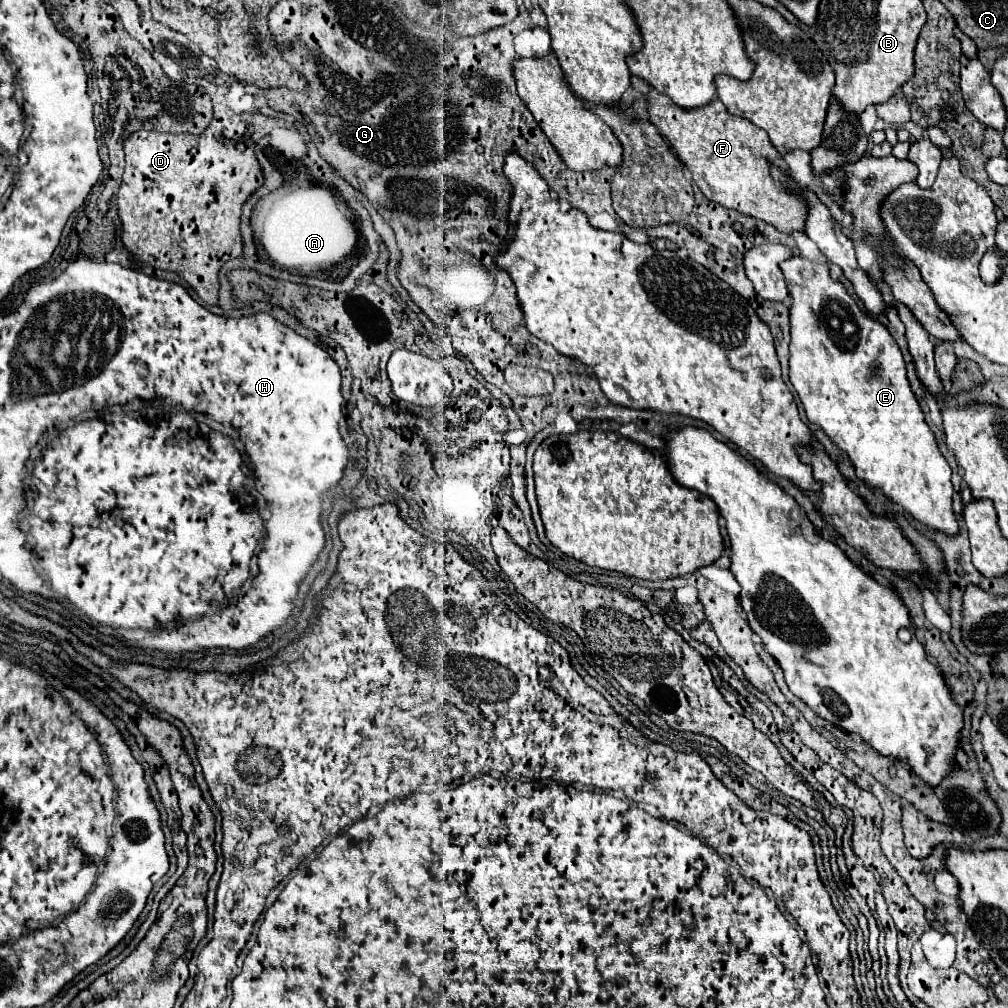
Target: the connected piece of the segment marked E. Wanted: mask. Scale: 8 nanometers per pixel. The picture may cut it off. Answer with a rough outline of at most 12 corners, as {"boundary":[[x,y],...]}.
{"boundary":[[780,264],[790,382],[856,476],[948,538],[950,466],[886,326]]}

